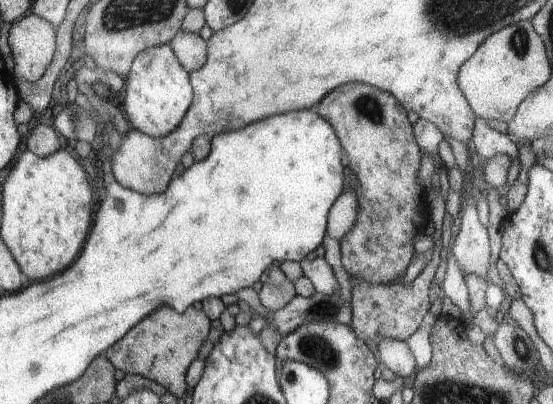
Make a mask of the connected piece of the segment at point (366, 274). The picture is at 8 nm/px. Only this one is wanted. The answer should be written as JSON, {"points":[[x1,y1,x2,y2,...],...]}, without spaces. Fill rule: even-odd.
{"points":[[349,82,328,91,313,107,313,111,325,118,333,128,343,151,347,154,348,167,359,181,355,223,339,240,342,266,355,282,384,284,395,277,402,277,415,253,411,239,417,231,421,231,421,214,426,211,421,207,421,193,424,189,415,181,421,151,413,138,406,109,389,92,364,83]]}

